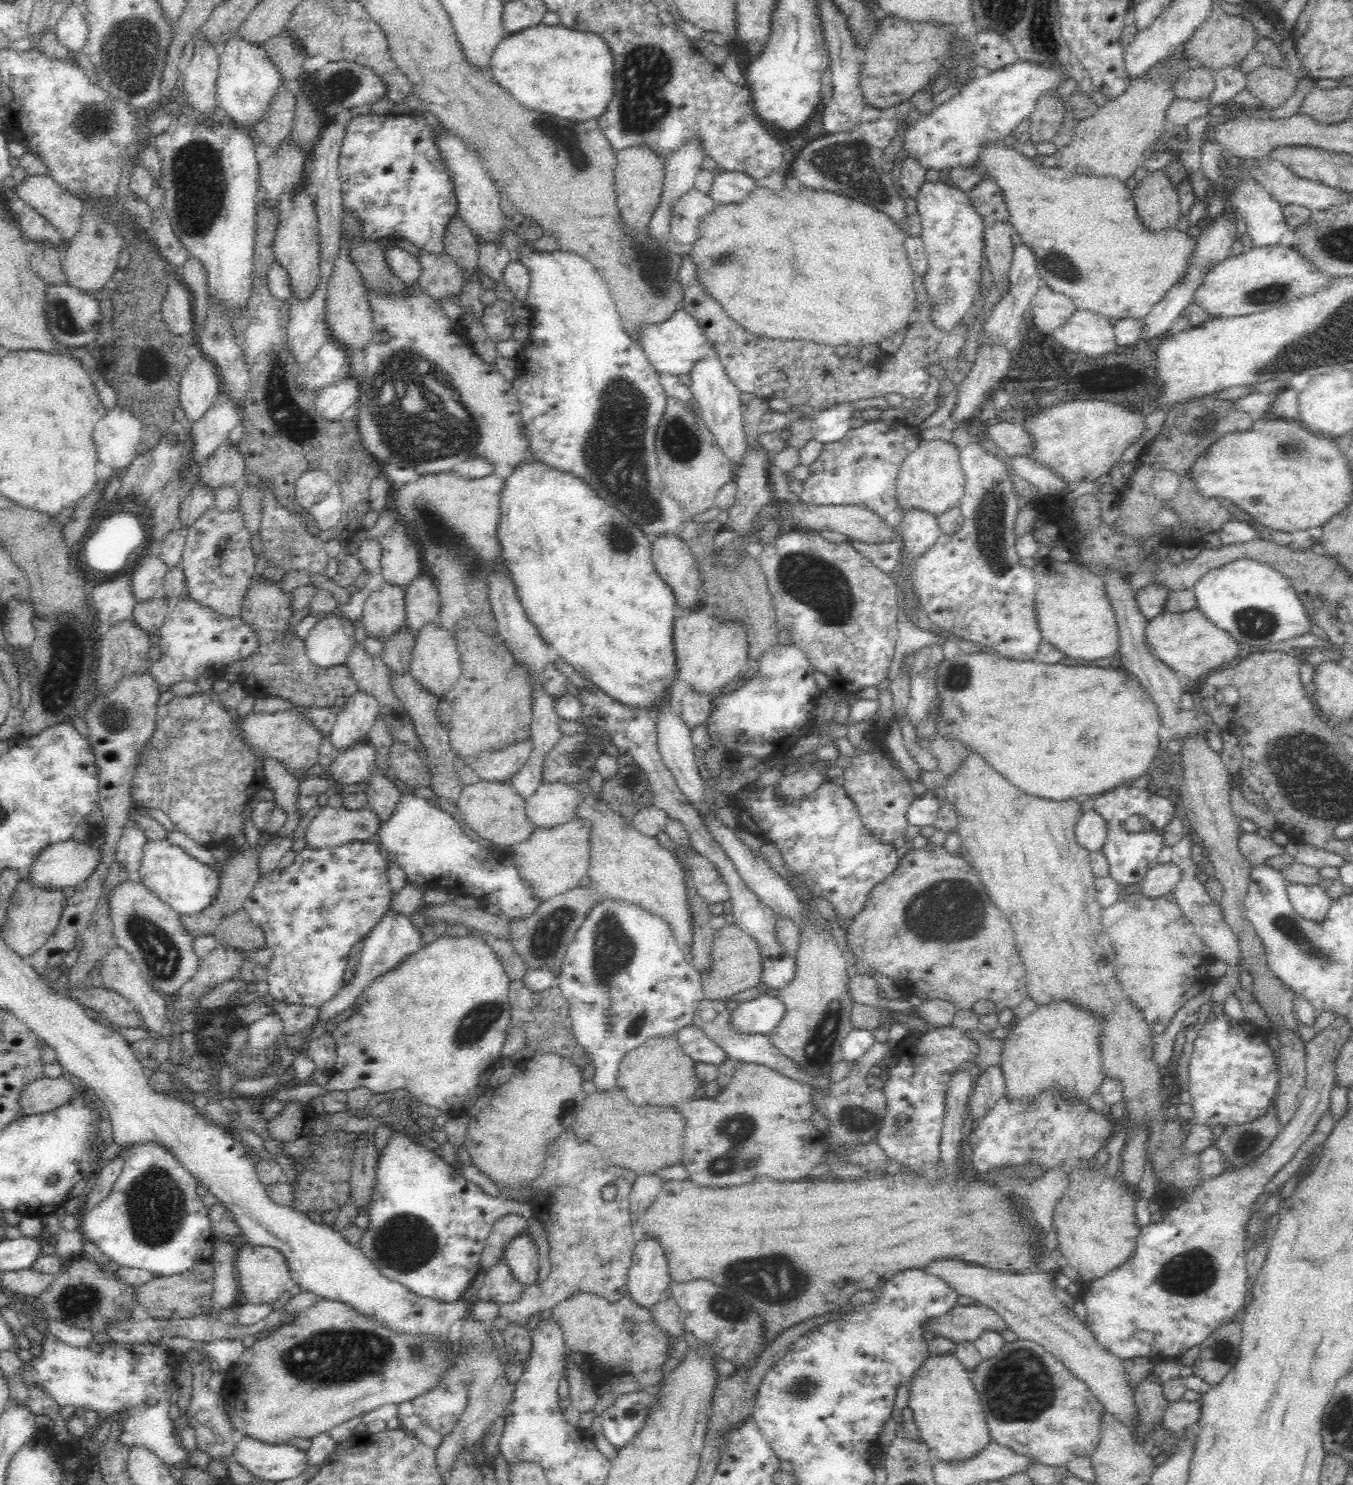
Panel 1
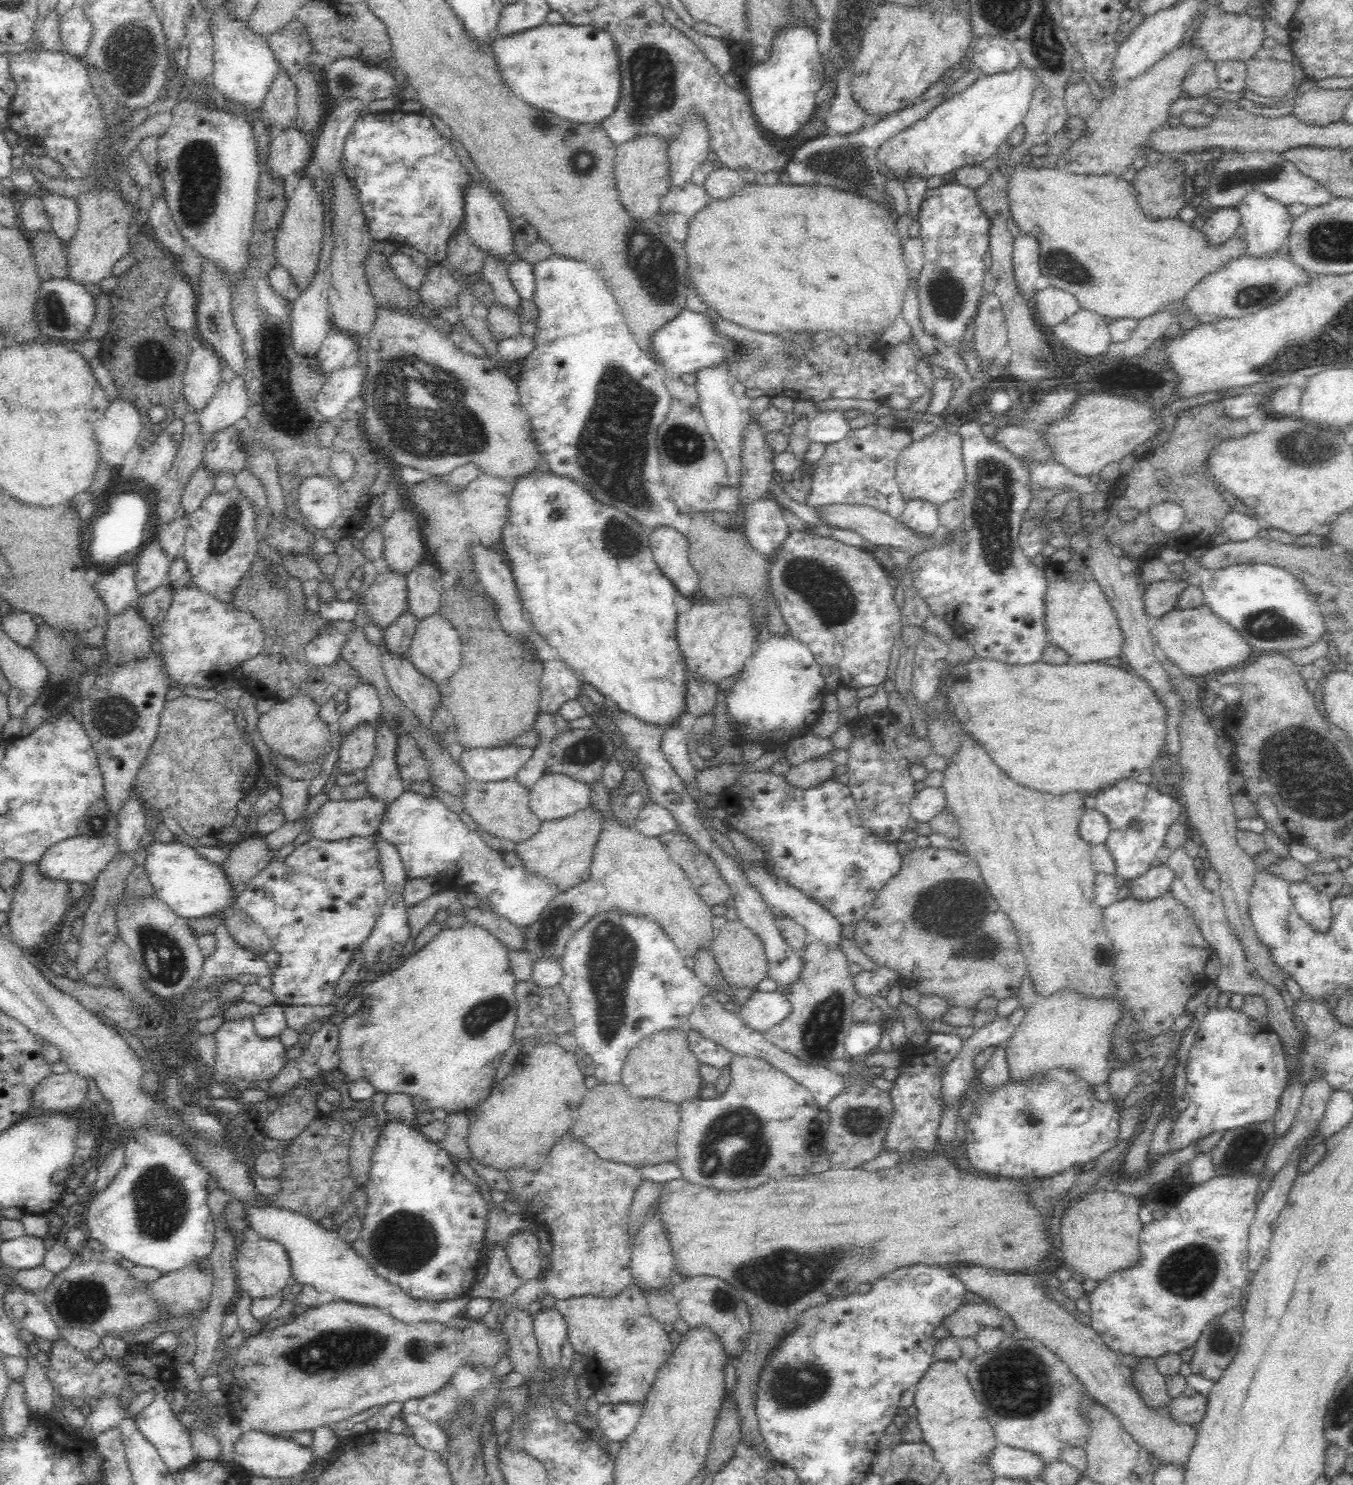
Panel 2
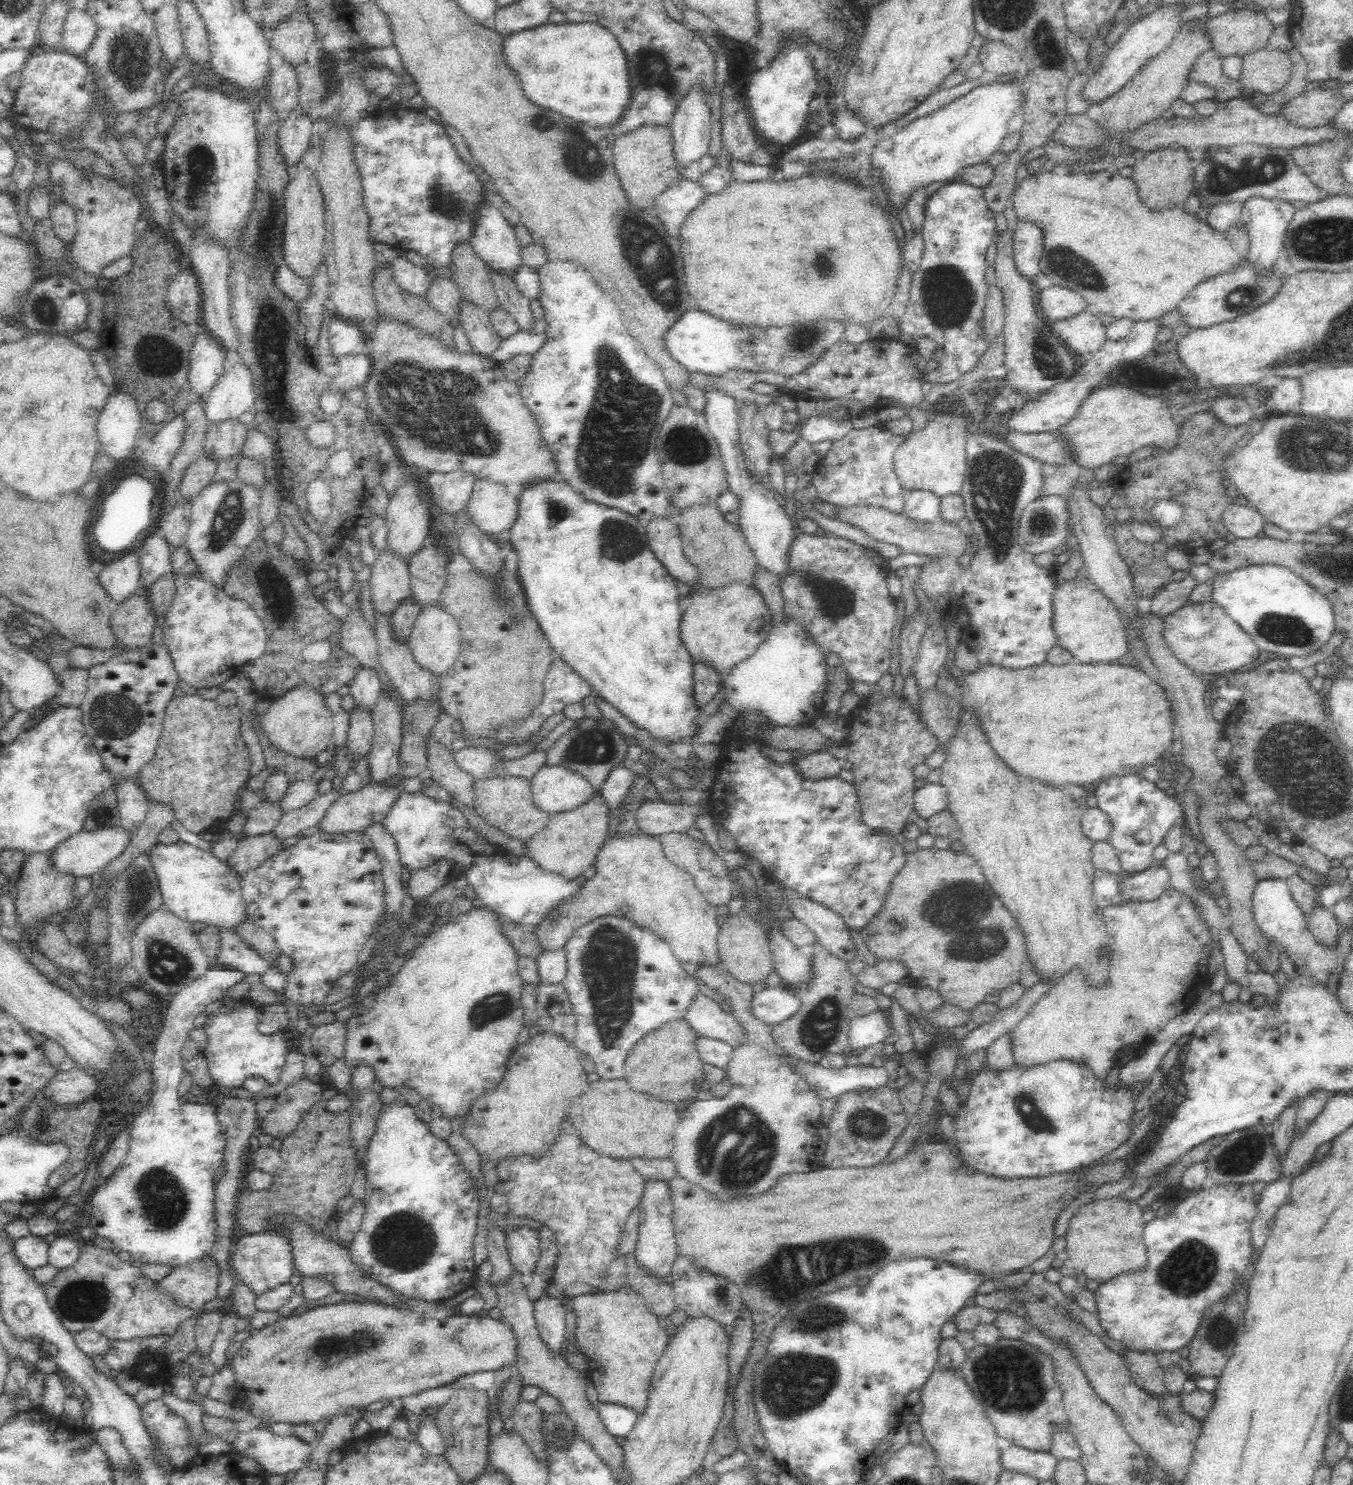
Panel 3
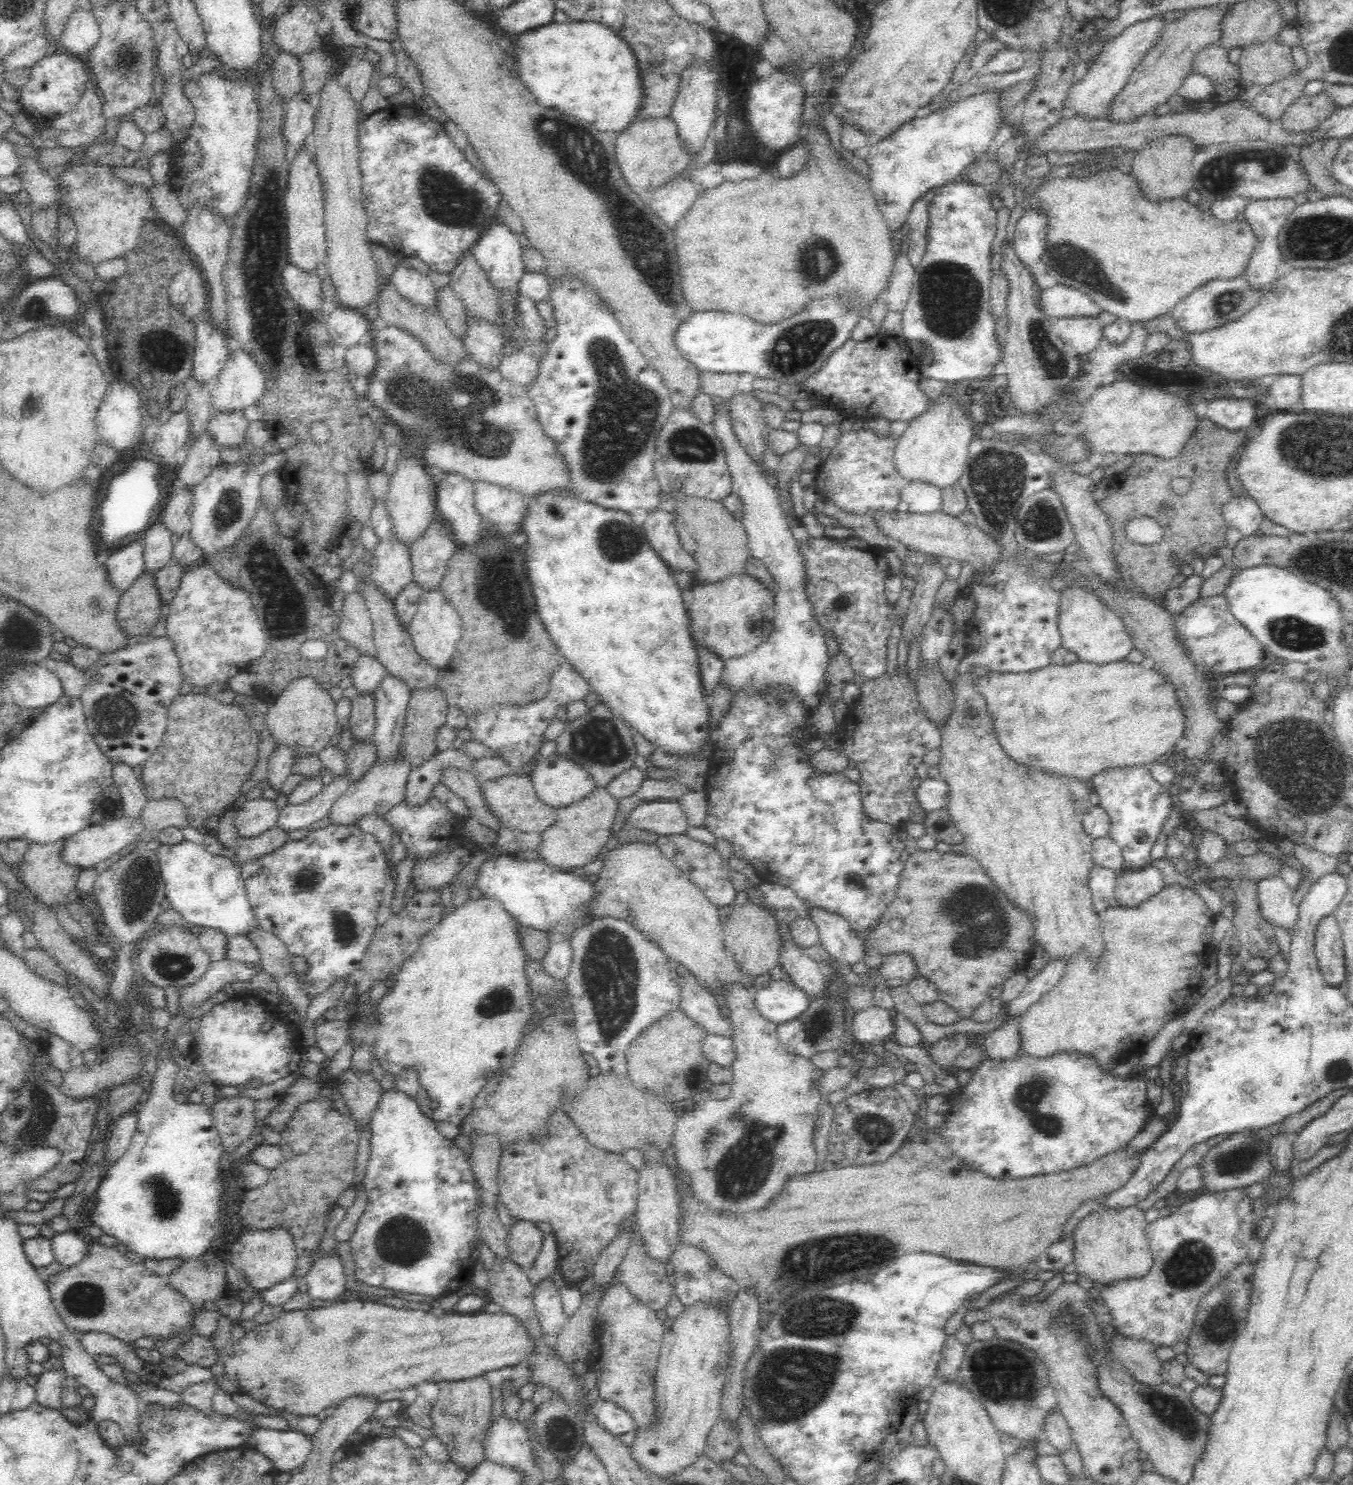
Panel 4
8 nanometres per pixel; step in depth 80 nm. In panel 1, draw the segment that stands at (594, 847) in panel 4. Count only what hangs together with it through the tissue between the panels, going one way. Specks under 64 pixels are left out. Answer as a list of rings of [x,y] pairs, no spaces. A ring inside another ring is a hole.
[[[574,817],[553,827],[536,827],[528,839],[509,848],[521,878],[534,886],[541,900],[570,892],[587,876],[591,862],[592,827],[588,819]]]

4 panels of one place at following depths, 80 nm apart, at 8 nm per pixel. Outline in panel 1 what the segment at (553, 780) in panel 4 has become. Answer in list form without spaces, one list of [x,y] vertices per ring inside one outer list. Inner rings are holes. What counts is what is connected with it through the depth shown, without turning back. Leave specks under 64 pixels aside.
[[[541,781],[526,800],[526,814],[536,827],[553,827],[576,817],[583,800],[573,783]]]

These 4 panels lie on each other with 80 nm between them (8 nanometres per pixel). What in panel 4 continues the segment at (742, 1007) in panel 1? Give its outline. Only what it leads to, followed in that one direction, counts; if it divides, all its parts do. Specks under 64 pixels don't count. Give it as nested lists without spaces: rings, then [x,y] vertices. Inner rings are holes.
[[[785,976],[770,980],[754,992],[755,1005],[764,1018],[777,1025],[798,1018],[810,1006],[811,996]]]

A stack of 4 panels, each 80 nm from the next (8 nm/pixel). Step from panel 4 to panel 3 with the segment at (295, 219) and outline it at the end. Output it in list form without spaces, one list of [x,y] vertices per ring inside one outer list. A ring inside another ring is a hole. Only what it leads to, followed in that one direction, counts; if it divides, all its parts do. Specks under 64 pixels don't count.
[[[300,159],[296,166],[296,176],[289,180],[284,189],[284,206],[286,222],[284,222],[284,260],[285,264],[300,277],[314,276],[325,262],[325,210],[321,184],[317,175],[306,168]]]

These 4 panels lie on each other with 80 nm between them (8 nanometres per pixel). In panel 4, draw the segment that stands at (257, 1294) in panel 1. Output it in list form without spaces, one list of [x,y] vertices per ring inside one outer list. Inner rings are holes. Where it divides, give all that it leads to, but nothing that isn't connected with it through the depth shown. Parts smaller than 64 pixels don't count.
[[[268,1227],[252,1229],[240,1233],[240,1236],[225,1249],[225,1255],[232,1266],[245,1276],[249,1286],[255,1290],[265,1291],[277,1282],[294,1274],[297,1259],[297,1243],[288,1227]]]

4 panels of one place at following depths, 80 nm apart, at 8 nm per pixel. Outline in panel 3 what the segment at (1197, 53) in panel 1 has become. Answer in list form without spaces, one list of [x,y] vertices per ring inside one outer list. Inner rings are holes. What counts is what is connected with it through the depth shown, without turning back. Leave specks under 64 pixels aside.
[[[1264,8],[1232,9],[1208,22],[1208,30],[1214,37],[1212,49],[1220,51],[1224,56],[1242,56],[1264,47],[1274,29]]]

